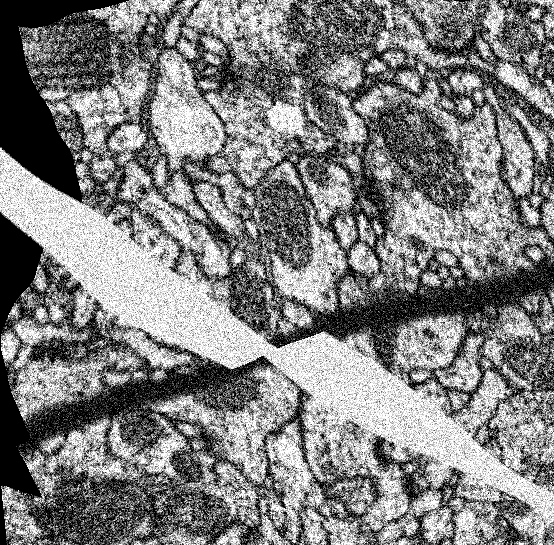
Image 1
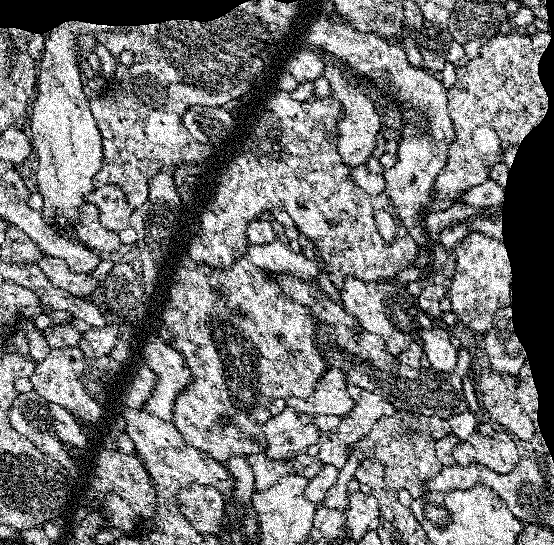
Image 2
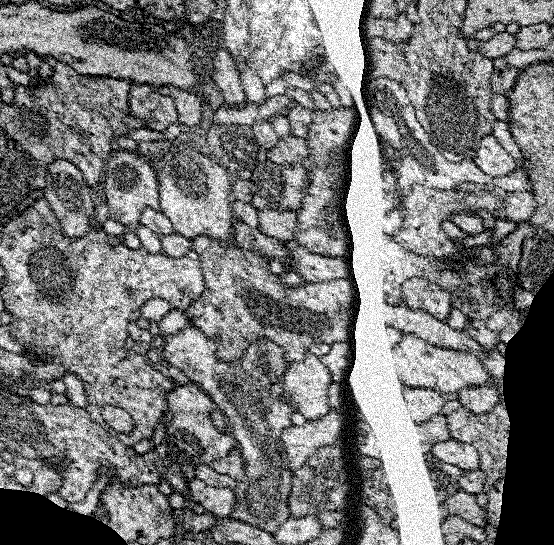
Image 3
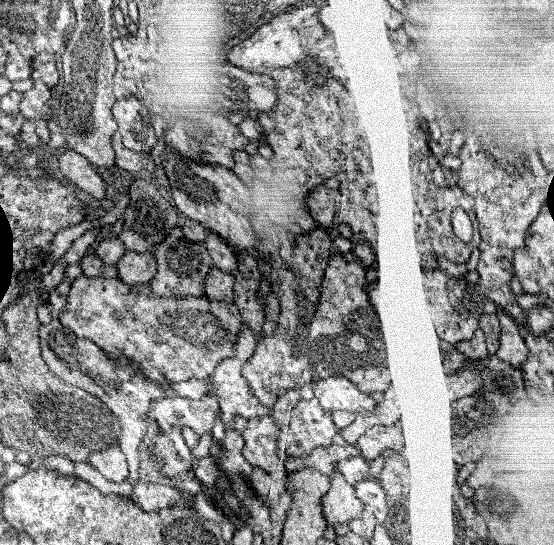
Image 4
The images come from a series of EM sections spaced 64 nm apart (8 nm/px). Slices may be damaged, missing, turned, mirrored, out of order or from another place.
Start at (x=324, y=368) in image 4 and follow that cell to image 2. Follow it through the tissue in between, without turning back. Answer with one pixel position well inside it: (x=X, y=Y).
(x=370, y=367)

